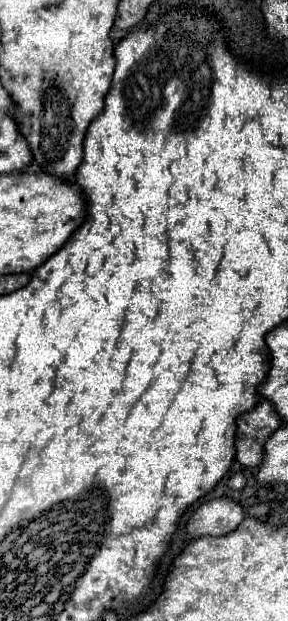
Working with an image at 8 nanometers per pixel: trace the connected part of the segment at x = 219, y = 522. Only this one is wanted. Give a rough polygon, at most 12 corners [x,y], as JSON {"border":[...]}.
{"border":[[232,498],[204,502],[188,520],[190,536],[224,536],[246,510]]}

